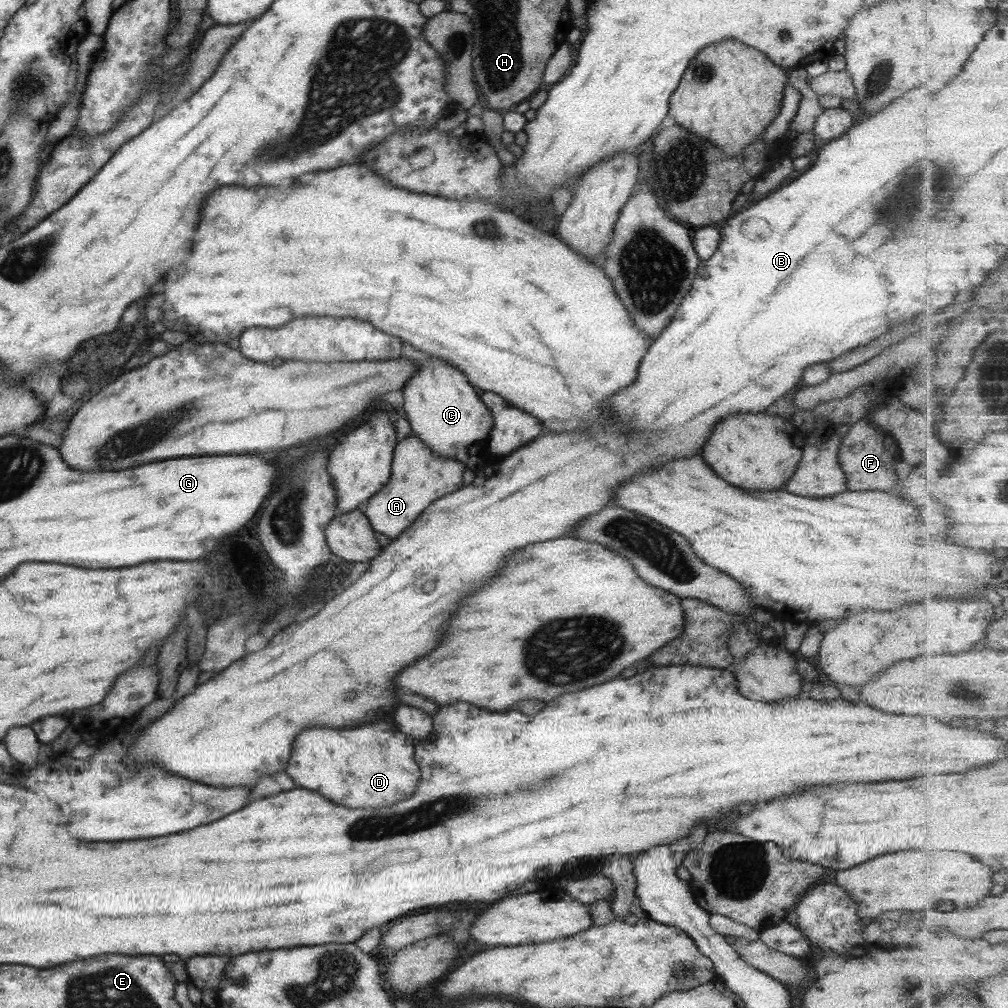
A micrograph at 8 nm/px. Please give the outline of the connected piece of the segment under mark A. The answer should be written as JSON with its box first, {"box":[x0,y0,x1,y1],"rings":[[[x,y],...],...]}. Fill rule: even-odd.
{"box":[360,432,465,540],"rings":[[[412,432],[405,440],[401,440],[394,450],[389,482],[383,486],[383,490],[378,490],[377,494],[374,494],[360,507],[374,532],[391,540],[404,528],[407,528],[425,506],[429,506],[429,502],[433,502],[435,498],[441,498],[443,494],[459,490],[461,476],[465,470],[465,466],[461,462],[433,458],[429,454],[429,450],[415,438]],[[439,482],[443,482],[443,484],[439,484]]]}

